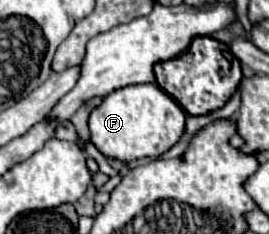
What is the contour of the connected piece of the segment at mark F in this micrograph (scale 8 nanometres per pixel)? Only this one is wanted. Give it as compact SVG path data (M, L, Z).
M155 83L127 85L109 93L89 115L91 143L109 159L135 161L159 157L169 151L185 133L185 111Z

